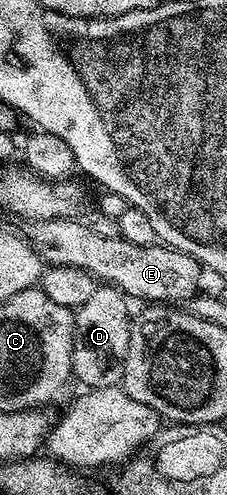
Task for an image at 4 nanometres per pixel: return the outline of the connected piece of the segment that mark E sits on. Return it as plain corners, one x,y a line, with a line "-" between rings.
81,218
72,219
38,219
30,227
28,234
29,246
37,251
43,264
51,267
82,267
87,273
94,276
95,280
106,285
113,285
126,294
131,300
148,299
154,305
174,305
179,301
188,300
199,294
198,282
202,279
204,268
198,260
193,259
188,253
177,251
174,247
165,245
136,245
127,239
102,237
94,231
89,222
81,223

